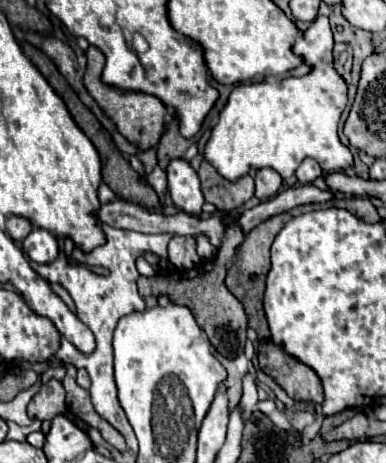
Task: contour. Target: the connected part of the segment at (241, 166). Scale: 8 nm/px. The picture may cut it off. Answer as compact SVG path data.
M316 17L316 21L312 23L312 27L310 27L308 31L304 31L304 37L294 45L294 51L298 53L298 49L300 49L300 53L306 55L304 51L308 49L308 57L306 57L308 61L326 61L326 63L308 63L314 64L314 71L312 71L310 75L306 75L306 77L290 77L290 79L284 79L284 81L280 81L280 83L270 83L270 81L264 81L264 83L244 83L244 85L238 85L238 87L232 89L232 93L230 93L230 97L228 97L228 103L226 103L226 107L220 111L218 123L216 123L216 127L212 129L210 139L208 139L208 143L206 143L206 147L204 147L204 159L206 159L224 179L228 179L228 181L238 181L238 179L240 179L242 175L246 175L252 167L254 167L254 169L272 167L272 169L278 171L284 179L288 179L288 177L292 177L292 175L296 173L298 165L300 165L306 157L316 159L316 161L320 163L320 167L324 169L324 173L346 171L346 169L350 169L350 167L354 165L354 157L352 157L350 149L348 149L346 145L342 145L342 141L338 139L338 121L340 121L340 115L342 115L342 111L344 111L344 107L346 107L346 83L344 83L344 79L336 73L336 69L334 69L334 65L332 65L332 45L334 45L334 39L332 39L332 29L330 29L328 17Z

